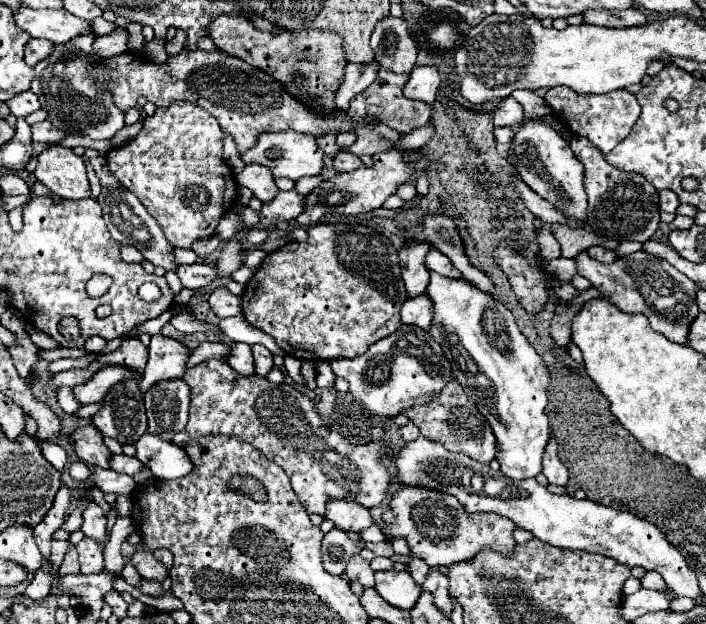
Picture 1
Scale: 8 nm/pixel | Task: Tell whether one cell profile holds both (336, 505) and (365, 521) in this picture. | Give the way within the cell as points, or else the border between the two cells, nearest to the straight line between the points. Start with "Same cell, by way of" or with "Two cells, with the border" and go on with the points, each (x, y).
Same cell, by way of (351, 513)

